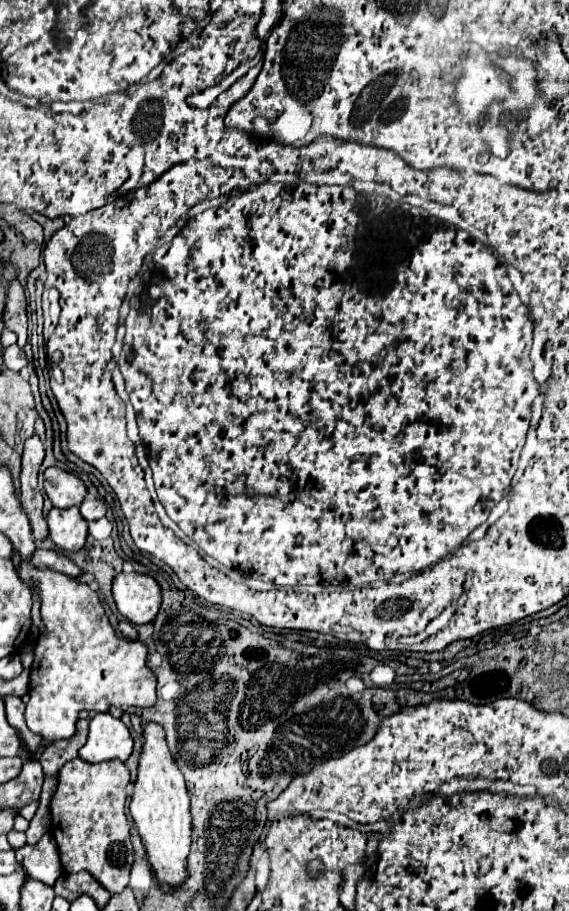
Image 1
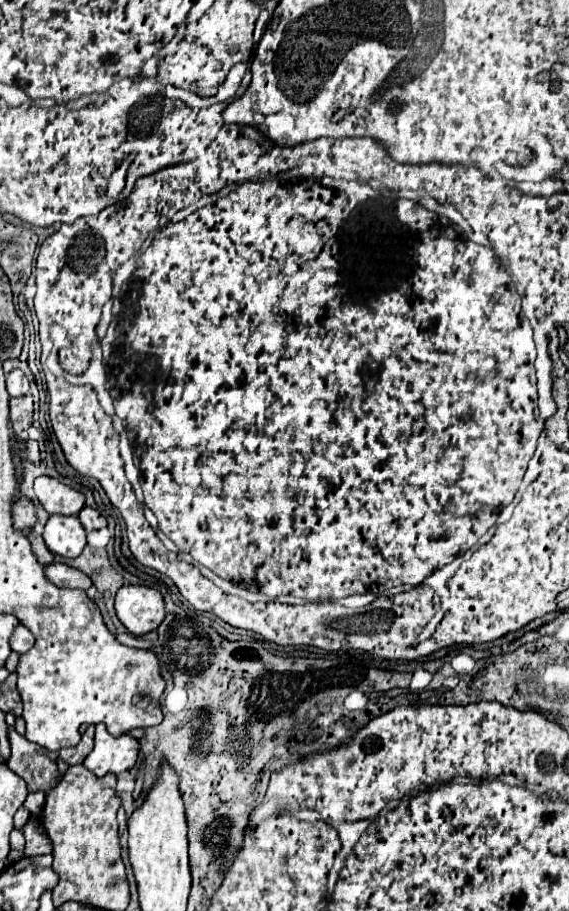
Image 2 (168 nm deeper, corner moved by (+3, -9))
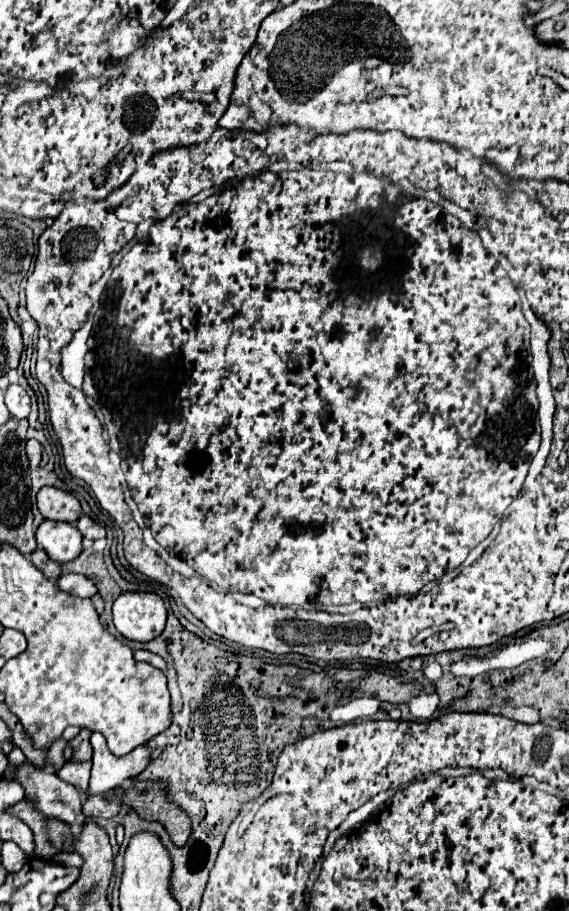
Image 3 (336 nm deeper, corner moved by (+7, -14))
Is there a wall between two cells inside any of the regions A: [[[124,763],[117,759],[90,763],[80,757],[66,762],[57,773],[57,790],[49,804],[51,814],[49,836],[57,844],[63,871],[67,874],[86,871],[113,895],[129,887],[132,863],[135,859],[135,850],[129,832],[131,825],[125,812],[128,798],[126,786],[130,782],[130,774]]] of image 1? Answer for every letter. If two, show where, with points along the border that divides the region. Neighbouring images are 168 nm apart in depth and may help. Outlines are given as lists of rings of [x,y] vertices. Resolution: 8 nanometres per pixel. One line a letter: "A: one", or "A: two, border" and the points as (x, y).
A: one

